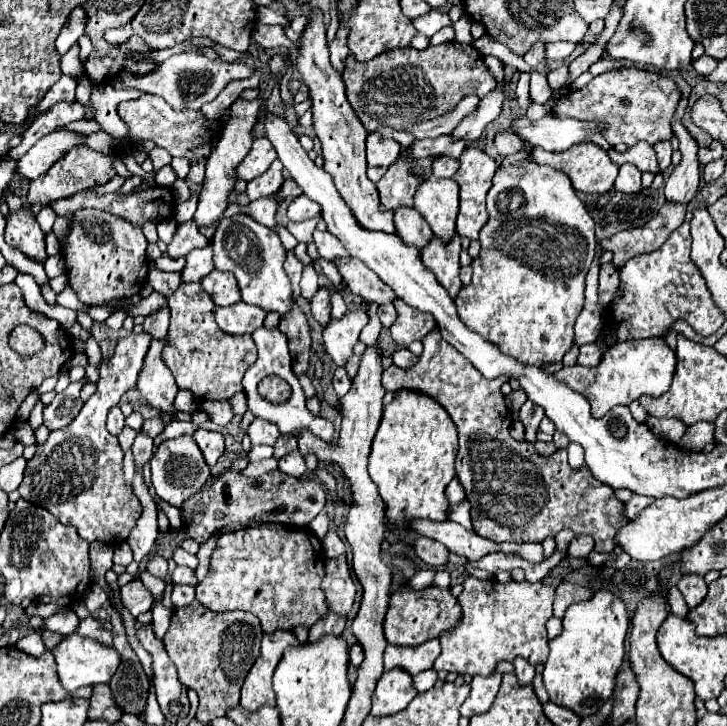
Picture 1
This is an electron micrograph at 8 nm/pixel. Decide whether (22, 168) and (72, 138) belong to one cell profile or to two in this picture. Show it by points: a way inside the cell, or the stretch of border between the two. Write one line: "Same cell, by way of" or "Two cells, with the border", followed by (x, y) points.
Same cell, by way of (28, 168)

